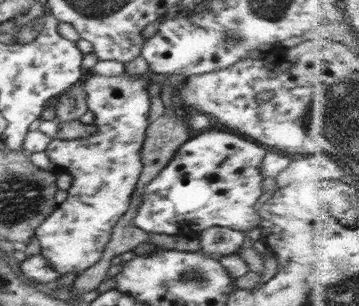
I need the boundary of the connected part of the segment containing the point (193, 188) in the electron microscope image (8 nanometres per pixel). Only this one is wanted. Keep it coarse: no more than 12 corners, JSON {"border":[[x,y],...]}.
{"border":[[190,138],[133,224],[201,233],[261,224],[262,144]]}

